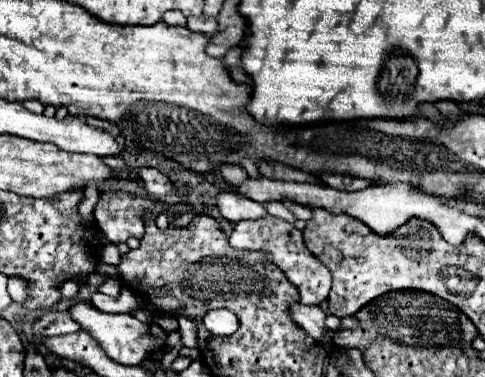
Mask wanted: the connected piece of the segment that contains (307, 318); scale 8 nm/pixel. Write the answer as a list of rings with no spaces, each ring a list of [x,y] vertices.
[[[294,302],[294,304],[290,306],[290,318],[292,318],[306,334],[310,334],[314,340],[322,342],[322,338],[324,338],[324,334],[326,334],[326,330],[322,328],[326,314],[324,314],[324,310],[322,310],[320,306],[302,306],[302,304]]]

